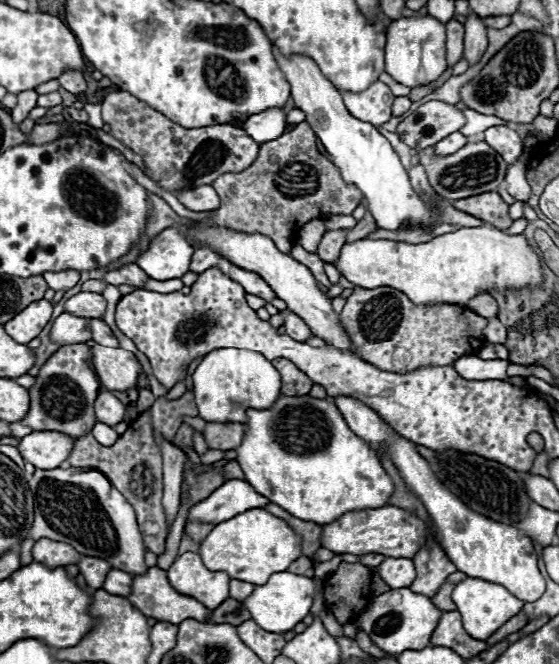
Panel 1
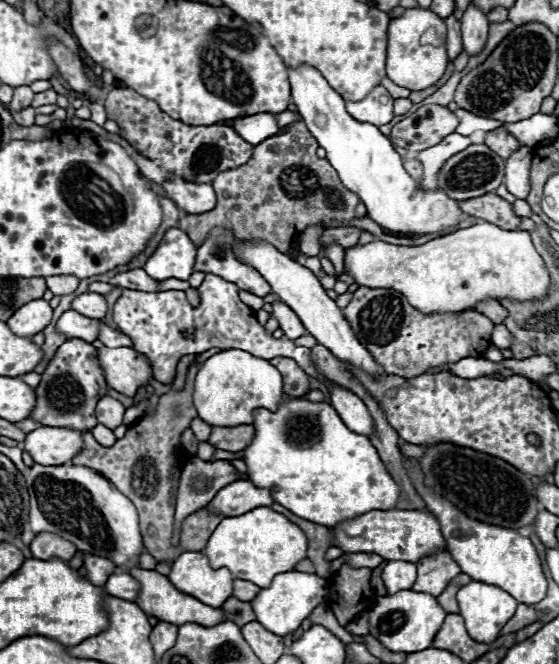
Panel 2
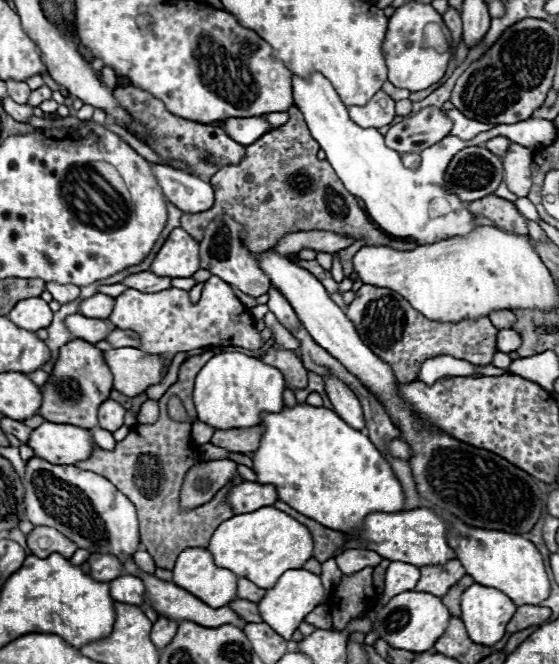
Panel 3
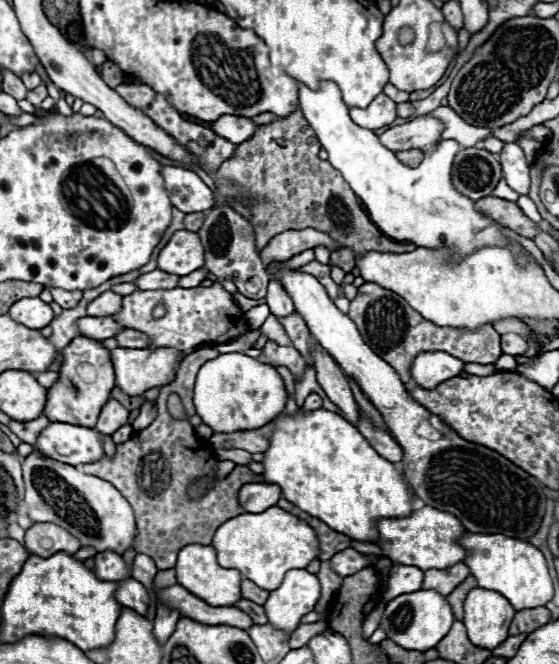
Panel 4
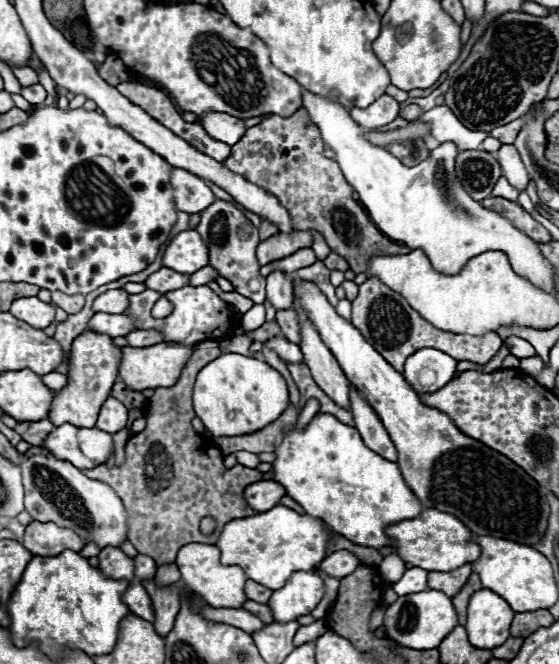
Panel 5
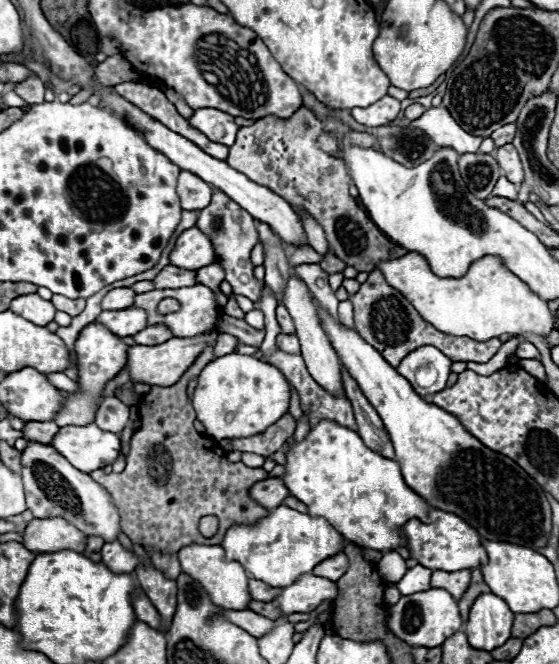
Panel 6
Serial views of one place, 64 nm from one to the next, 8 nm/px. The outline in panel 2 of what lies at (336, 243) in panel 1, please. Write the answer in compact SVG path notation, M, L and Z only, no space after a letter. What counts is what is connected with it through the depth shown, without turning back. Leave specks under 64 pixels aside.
M334 244L334 246L326 248L326 252L324 252L324 254L332 260L334 270L336 270L336 276L342 276L342 272L344 272L344 248Z

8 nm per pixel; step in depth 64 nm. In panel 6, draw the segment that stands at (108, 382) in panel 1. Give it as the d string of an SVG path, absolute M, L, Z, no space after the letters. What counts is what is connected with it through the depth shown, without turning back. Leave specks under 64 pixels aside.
M204 332L200 336L194 338L170 338L164 344L156 344L156 346L132 346L128 350L128 370L130 370L130 378L134 382L146 382L146 384L176 384L176 380L180 380L180 376L194 364L196 356L206 348L206 346L214 346L218 338L218 332Z

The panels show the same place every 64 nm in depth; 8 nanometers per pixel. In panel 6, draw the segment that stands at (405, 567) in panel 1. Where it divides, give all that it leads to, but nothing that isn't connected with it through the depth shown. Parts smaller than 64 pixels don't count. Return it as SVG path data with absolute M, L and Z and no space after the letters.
M414 566L414 568L406 570L404 578L396 586L404 596L408 596L408 592L424 592L424 590L428 590L430 588L430 578L432 578L430 568Z

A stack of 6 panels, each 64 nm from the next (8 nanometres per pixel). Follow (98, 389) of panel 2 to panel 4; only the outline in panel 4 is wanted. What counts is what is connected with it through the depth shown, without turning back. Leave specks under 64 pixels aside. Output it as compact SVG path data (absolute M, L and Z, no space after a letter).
M78 336L62 350L62 356L64 356L64 362L62 362L62 370L60 370L60 380L58 380L58 384L54 384L48 390L48 402L44 408L44 416L32 420L32 422L12 420L8 424L8 428L22 442L28 442L32 446L36 444L36 438L50 422L66 422L66 424L76 424L76 426L84 426L84 428L94 428L100 408L108 402L110 392L116 384L110 350L102 346L102 340Z

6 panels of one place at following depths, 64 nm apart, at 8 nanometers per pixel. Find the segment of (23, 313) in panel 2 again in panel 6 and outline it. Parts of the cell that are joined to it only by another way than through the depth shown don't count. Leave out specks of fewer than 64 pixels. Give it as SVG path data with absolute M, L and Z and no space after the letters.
M36 292L14 298L10 304L10 310L24 316L26 320L32 320L34 324L44 324L44 326L52 322L56 314L56 308L52 306L52 302L40 298Z

